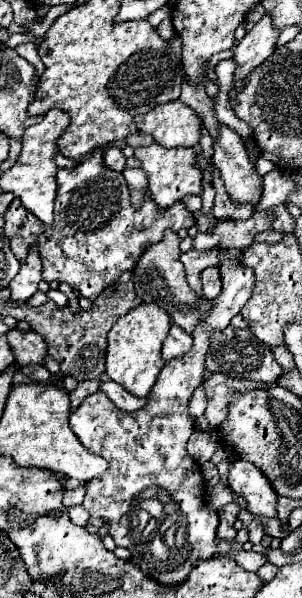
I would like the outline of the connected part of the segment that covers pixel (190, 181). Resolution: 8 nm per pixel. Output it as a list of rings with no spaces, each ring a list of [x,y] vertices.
[[[160,144],[140,146],[136,148],[134,156],[142,162],[142,170],[148,176],[148,188],[152,192],[152,198],[160,208],[168,208],[176,200],[182,200],[186,194],[200,194],[202,192],[202,172],[196,166],[196,152],[194,148],[164,148]]]

